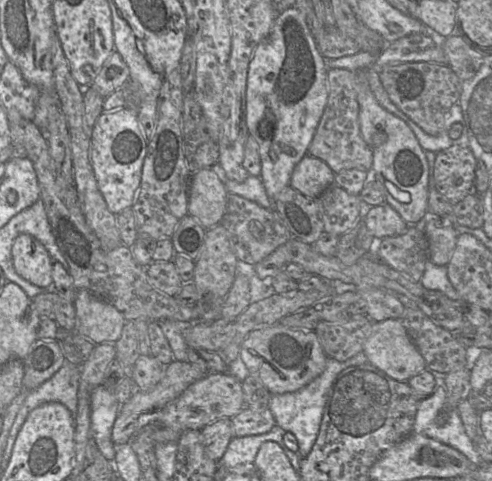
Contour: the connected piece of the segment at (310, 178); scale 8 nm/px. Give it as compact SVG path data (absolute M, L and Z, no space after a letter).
M307 154L295 166L289 186L310 198L317 198L335 179L336 173L323 160Z

